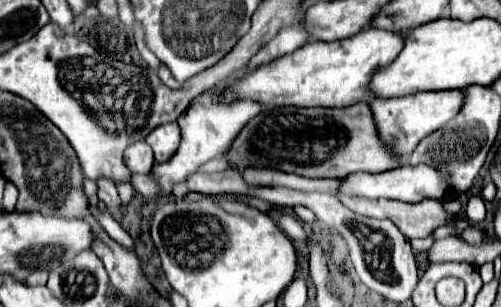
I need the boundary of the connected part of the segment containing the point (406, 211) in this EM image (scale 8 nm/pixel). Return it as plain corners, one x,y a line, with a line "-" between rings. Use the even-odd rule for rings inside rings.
338,196
338,200
362,216
372,218
390,218
402,230
408,240
428,238
440,222
444,222
446,212
442,200
426,198
418,204
406,204
398,200
366,200
364,196

